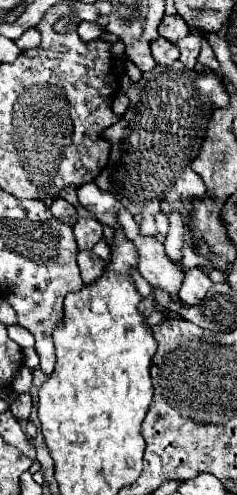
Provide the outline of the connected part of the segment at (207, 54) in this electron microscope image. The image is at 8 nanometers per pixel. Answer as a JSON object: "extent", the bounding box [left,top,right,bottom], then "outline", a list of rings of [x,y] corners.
{"extent":[197,39,219,71],"outline":[[[203,39],[203,49],[201,49],[201,55],[197,57],[197,65],[205,65],[205,67],[209,67],[211,71],[219,71],[217,57],[213,55],[213,49],[209,49],[209,41],[205,41],[205,39]]]}

